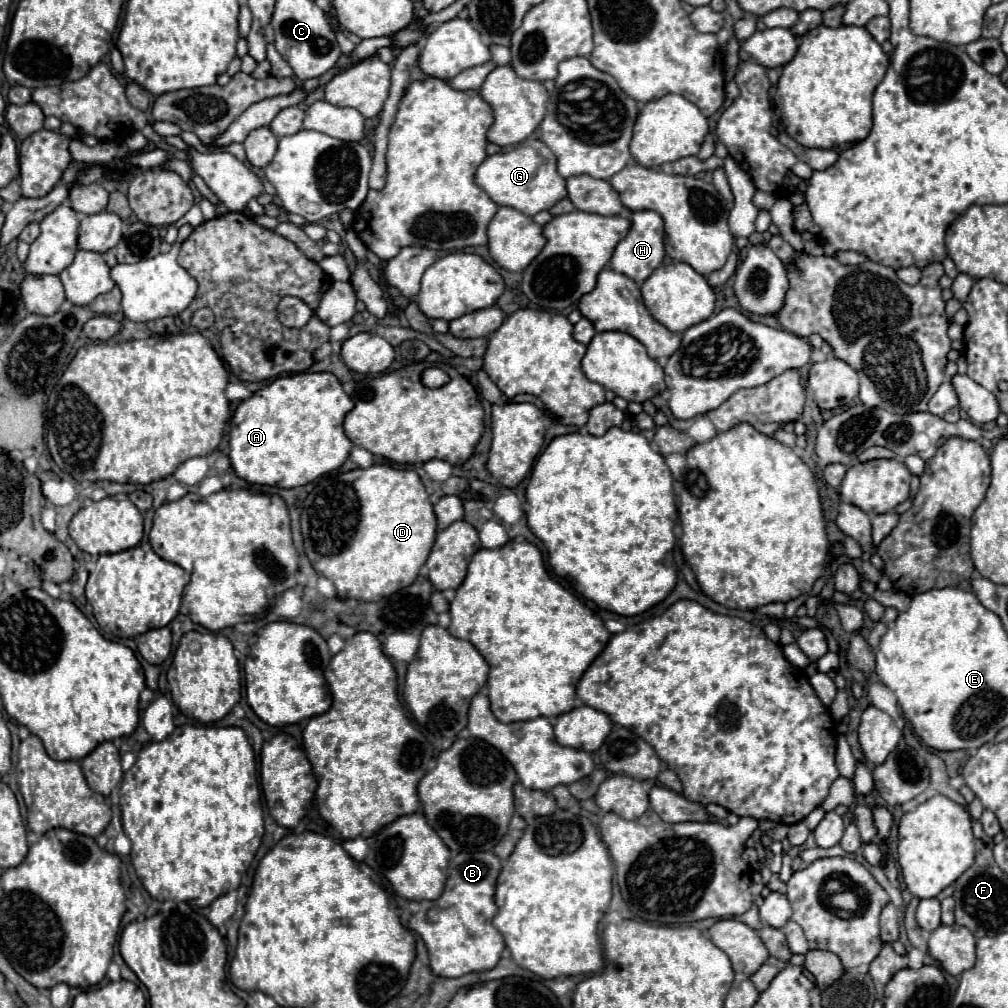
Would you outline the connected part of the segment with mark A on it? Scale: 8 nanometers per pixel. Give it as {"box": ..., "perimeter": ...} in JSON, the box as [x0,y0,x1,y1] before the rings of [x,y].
{"box":[229,372,353,489],"perimeter":[[[329,372],[279,376],[243,400],[229,422],[229,460],[235,474],[251,484],[291,489],[337,470],[353,444],[343,432],[343,418],[353,400]]]}

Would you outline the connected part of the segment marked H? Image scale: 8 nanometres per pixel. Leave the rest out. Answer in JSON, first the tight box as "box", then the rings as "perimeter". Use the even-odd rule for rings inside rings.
{"box":[611,210,665,284],"perimeter":[[[643,210],[643,212],[633,212],[631,216],[631,230],[629,234],[617,244],[613,258],[611,258],[611,268],[615,272],[621,272],[625,276],[629,276],[631,280],[635,280],[637,284],[645,282],[651,272],[655,268],[661,266],[663,258],[665,258],[665,250],[663,250],[663,238],[665,238],[665,228],[663,228],[663,218],[657,212],[651,210]]]}

